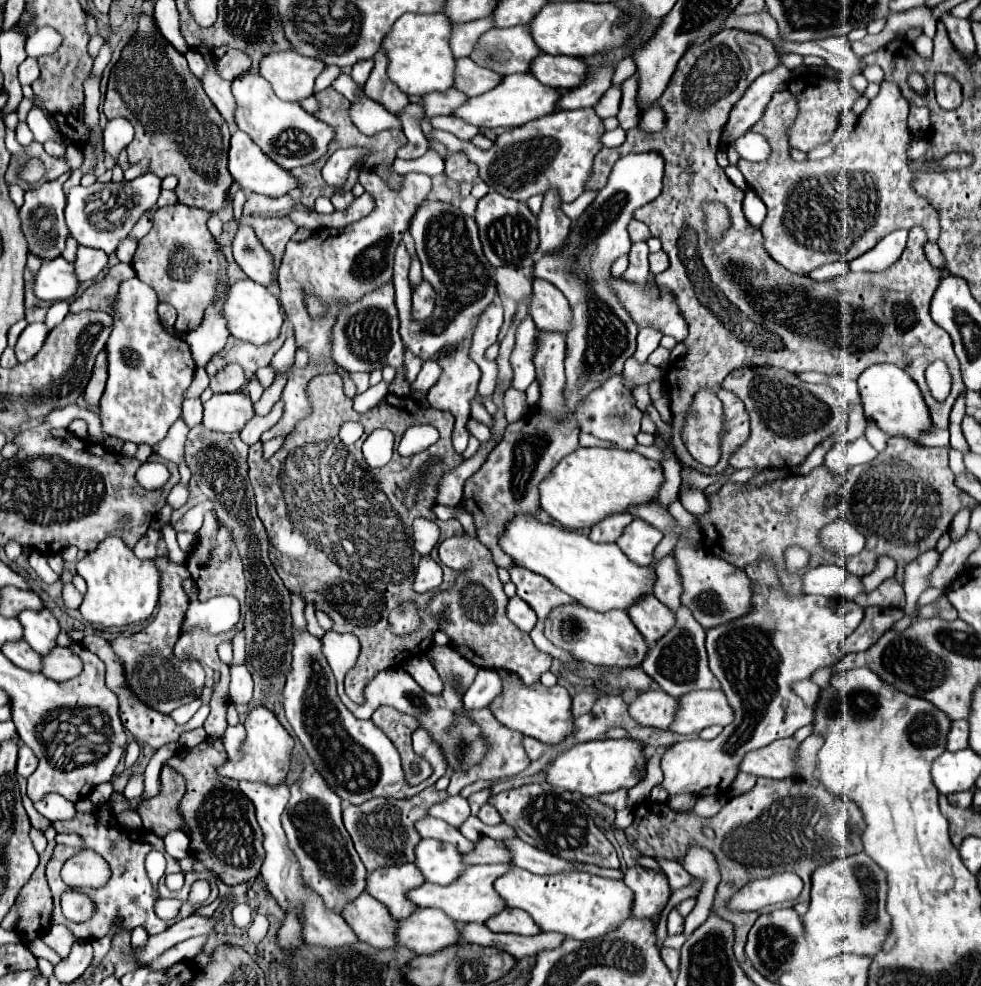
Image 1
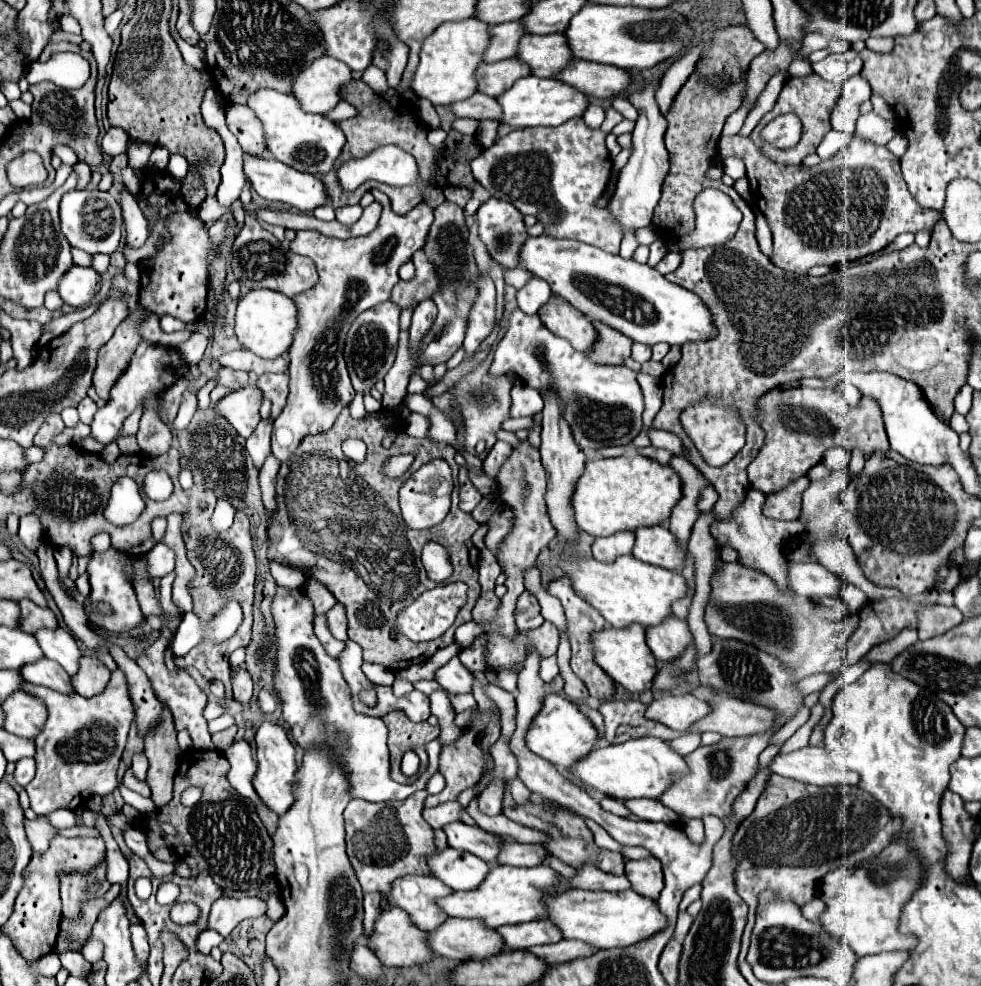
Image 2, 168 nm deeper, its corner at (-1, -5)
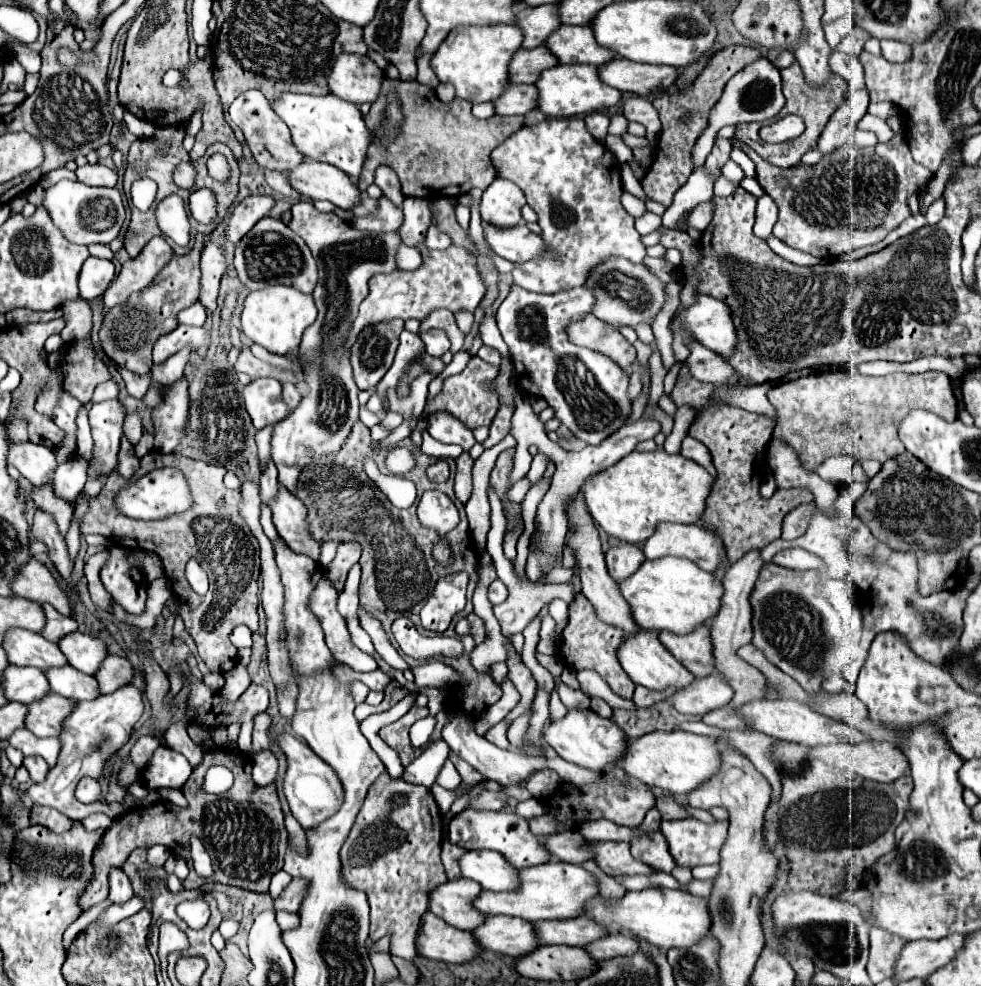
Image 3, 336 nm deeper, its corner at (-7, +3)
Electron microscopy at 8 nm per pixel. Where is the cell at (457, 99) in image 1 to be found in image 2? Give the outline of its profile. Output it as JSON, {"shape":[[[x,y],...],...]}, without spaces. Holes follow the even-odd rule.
{"shape":[[[476,92],[476,96],[470,96],[468,100],[460,102],[460,104],[452,104],[450,110],[458,116],[458,118],[476,118],[476,120],[502,120],[502,110],[496,98],[486,96],[482,92]]]}

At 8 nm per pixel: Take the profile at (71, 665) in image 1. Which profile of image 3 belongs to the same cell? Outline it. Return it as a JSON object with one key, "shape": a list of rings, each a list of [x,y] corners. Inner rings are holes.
{"shape":[[[112,654],[106,656],[106,660],[100,664],[98,672],[94,674],[102,694],[110,694],[110,692],[118,690],[120,686],[128,684],[132,680],[132,676],[134,676],[132,664],[126,658],[112,656]]]}

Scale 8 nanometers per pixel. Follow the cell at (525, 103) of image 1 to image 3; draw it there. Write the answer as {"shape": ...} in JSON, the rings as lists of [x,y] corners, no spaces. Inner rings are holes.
{"shape":[[[558,64],[554,68],[548,68],[540,74],[536,88],[538,88],[536,108],[552,118],[584,116],[596,110],[604,110],[618,104],[622,96],[620,90],[604,84],[598,78],[598,66],[590,66],[590,64],[566,64],[566,66]]]}

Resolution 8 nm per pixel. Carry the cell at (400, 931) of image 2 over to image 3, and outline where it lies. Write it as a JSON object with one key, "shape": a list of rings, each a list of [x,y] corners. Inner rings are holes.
{"shape":[[[432,912],[422,914],[420,932],[416,938],[418,956],[462,964],[464,960],[472,960],[480,948],[474,944],[474,938],[466,930],[458,930]]]}

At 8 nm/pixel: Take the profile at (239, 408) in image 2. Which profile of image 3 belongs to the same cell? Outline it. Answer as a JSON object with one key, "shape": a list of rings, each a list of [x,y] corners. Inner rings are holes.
{"shape":[[[258,378],[258,380],[252,380],[248,386],[244,386],[242,390],[244,406],[256,430],[268,424],[276,424],[288,416],[290,410],[286,404],[282,404],[280,392],[282,392],[282,386],[274,378]]]}

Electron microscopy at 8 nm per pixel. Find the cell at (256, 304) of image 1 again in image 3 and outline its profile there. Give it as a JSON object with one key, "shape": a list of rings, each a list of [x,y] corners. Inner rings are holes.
{"shape":[[[270,286],[250,292],[242,310],[242,332],[272,354],[286,354],[298,348],[304,330],[316,320],[316,304],[310,294],[302,294],[292,286]]]}

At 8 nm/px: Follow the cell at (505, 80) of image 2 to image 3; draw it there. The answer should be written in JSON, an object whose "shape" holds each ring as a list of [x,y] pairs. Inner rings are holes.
{"shape":[[[538,46],[534,50],[518,50],[508,68],[508,78],[514,84],[534,84],[542,70],[556,66],[554,56],[546,46]]]}

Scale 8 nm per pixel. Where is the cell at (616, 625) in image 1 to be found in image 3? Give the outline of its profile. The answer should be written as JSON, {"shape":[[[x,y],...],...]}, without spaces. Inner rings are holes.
{"shape":[[[638,630],[634,634],[628,634],[618,648],[618,660],[634,684],[646,686],[650,690],[664,690],[668,686],[676,686],[680,690],[694,680],[694,676],[660,644],[658,632]]]}

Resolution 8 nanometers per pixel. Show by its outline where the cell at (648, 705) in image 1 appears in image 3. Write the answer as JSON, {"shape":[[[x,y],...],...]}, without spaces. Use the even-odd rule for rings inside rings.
{"shape":[[[720,676],[696,678],[690,686],[678,690],[670,696],[670,704],[682,712],[692,716],[704,716],[712,710],[726,706],[734,696],[734,690]]]}

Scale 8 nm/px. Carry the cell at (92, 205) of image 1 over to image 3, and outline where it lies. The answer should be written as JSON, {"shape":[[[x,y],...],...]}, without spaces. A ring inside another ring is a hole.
{"shape":[[[62,180],[46,190],[42,204],[48,208],[54,224],[74,244],[110,244],[124,224],[124,204],[116,188],[92,188],[82,182]]]}

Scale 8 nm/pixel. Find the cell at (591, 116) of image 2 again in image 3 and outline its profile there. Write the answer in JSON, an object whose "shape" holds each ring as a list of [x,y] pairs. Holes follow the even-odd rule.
{"shape":[[[590,112],[590,114],[586,114],[584,116],[584,122],[586,122],[586,126],[588,126],[588,130],[590,132],[594,132],[594,136],[600,140],[600,142],[604,142],[604,138],[606,138],[606,130],[608,130],[608,116],[604,114],[604,112]]]}

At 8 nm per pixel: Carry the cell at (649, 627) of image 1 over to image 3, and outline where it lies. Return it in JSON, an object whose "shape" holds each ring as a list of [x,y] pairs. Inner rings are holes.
{"shape":[[[708,626],[696,628],[694,632],[686,636],[678,636],[674,632],[662,632],[660,642],[668,648],[670,654],[676,656],[676,660],[696,678],[708,676],[714,670],[714,658],[712,658],[712,642],[710,642],[710,630]]]}

